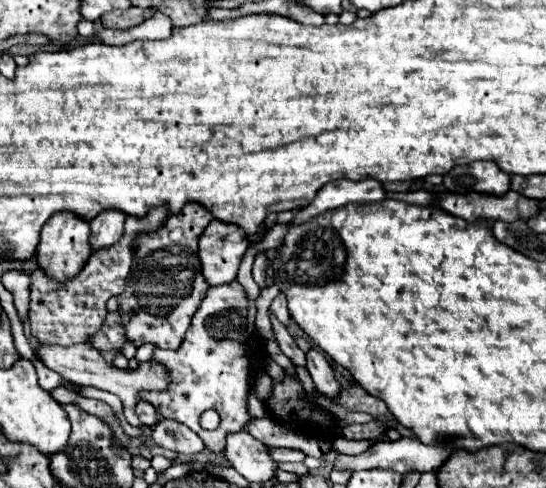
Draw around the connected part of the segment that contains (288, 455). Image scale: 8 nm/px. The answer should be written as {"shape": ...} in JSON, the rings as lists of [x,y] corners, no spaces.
{"shape":[[[267,447],[267,453],[271,453],[277,463],[283,463],[283,461],[303,461],[305,455],[301,451],[295,451],[295,449],[271,449]]]}

